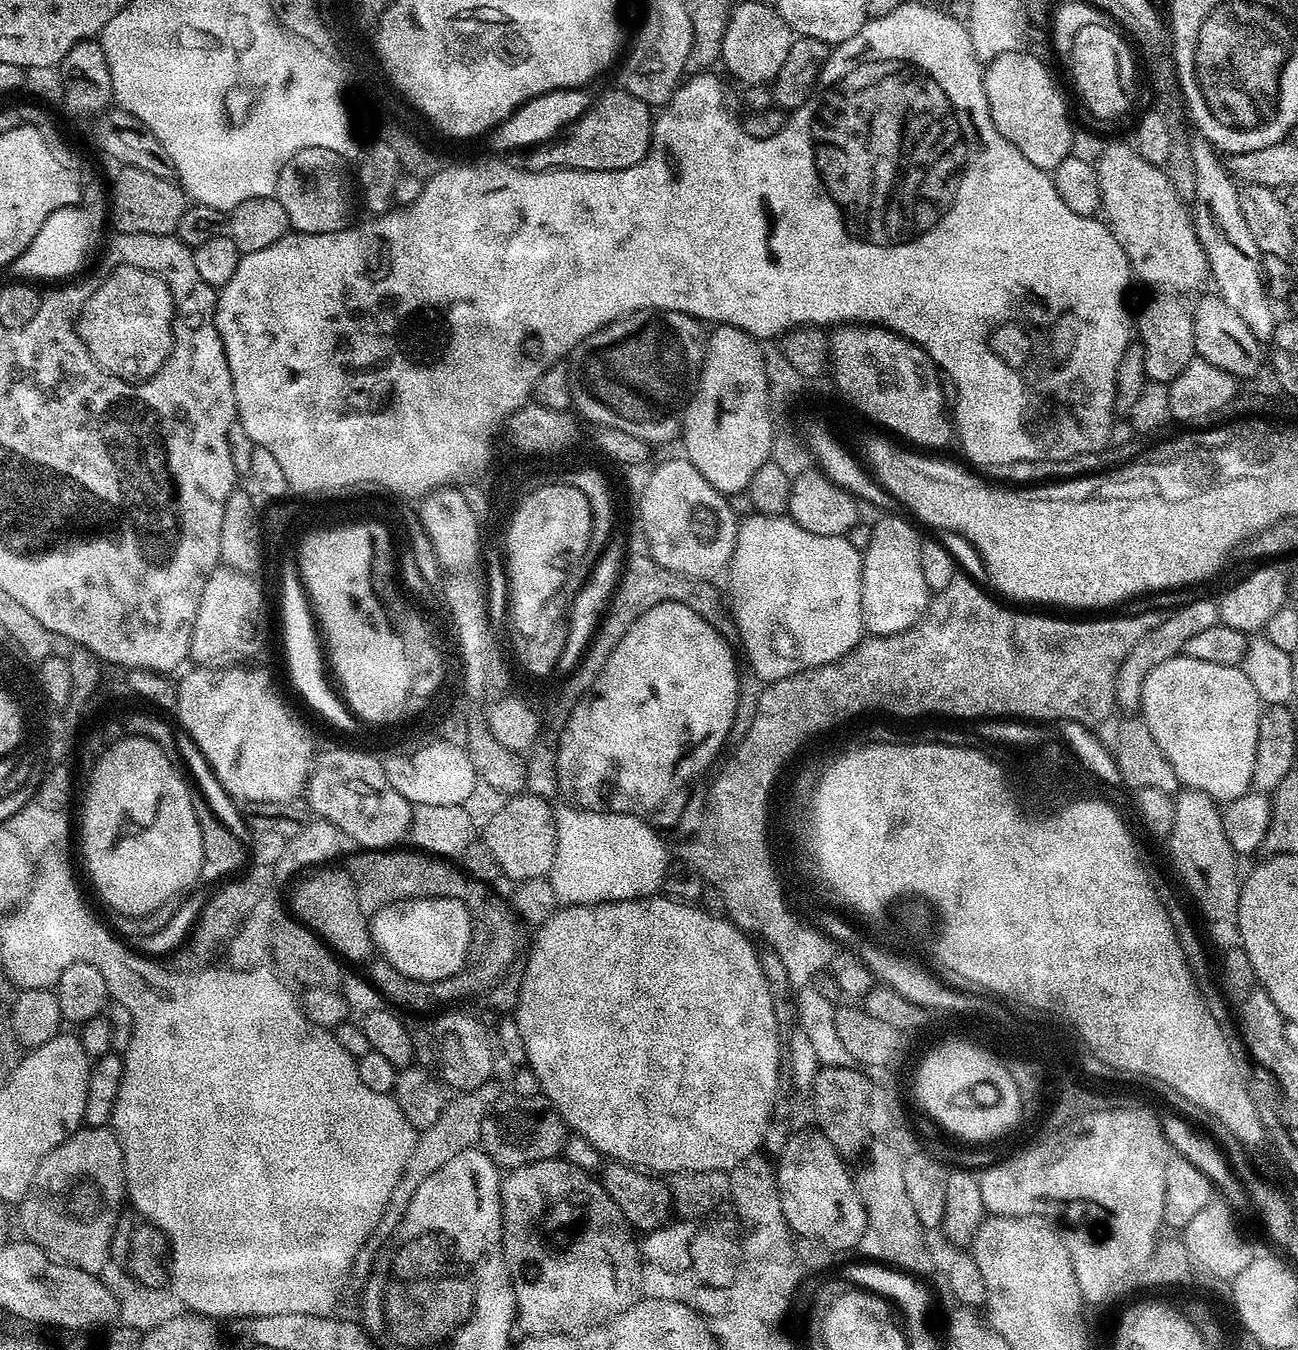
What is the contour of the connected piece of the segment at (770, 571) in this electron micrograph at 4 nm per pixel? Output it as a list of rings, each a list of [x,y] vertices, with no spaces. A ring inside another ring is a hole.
[[[753,514],[739,521],[734,554],[726,569],[726,592],[740,635],[739,647],[744,648],[758,679],[781,680],[807,668],[841,660],[862,639],[863,565],[861,549],[850,546],[847,535],[810,534],[810,530],[802,530],[787,514]]]

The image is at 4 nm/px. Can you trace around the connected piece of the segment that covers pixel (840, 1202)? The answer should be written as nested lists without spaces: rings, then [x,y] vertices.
[[[813,1130],[813,1132],[800,1132],[797,1131],[795,1134],[792,1134],[788,1140],[788,1144],[785,1145],[784,1150],[778,1156],[778,1161],[780,1161],[780,1165],[777,1163],[775,1165],[775,1176],[776,1176],[776,1184],[777,1190],[780,1192],[781,1198],[781,1210],[785,1215],[785,1220],[791,1228],[792,1232],[795,1233],[797,1237],[804,1236],[803,1239],[805,1241],[810,1240],[819,1240],[821,1244],[825,1247],[834,1249],[835,1248],[852,1248],[856,1243],[859,1242],[860,1239],[863,1238],[864,1232],[867,1233],[869,1231],[868,1226],[868,1215],[866,1214],[866,1210],[864,1209],[864,1203],[862,1202],[862,1198],[860,1197],[860,1190],[857,1184],[857,1181],[854,1179],[854,1176],[851,1176],[848,1173],[848,1168],[846,1165],[845,1157],[840,1155],[838,1149],[825,1138],[824,1133],[819,1130]]]

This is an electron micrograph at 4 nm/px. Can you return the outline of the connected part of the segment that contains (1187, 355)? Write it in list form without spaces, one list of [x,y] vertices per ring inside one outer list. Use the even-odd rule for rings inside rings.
[[[1162,296],[1152,299],[1136,318],[1136,332],[1144,346],[1144,375],[1157,384],[1171,384],[1190,362],[1197,359],[1194,346],[1194,310],[1182,298]]]

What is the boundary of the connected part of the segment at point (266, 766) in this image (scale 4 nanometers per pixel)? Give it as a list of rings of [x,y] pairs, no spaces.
[[[196,666],[184,676],[174,692],[174,709],[180,715],[179,727],[194,738],[208,759],[208,765],[222,782],[229,796],[240,802],[253,800],[263,804],[280,804],[305,791],[314,767],[312,740],[304,724],[284,705],[272,685],[272,676],[260,668],[228,668],[219,672],[216,666]]]

